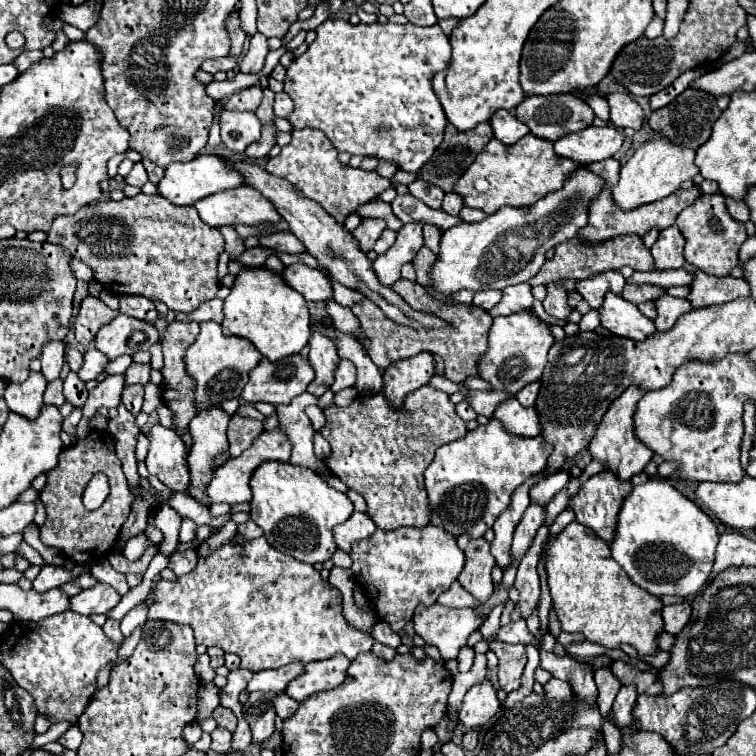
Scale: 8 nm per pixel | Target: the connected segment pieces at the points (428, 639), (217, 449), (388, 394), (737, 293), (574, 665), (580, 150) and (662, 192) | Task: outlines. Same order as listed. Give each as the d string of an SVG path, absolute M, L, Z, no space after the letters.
M439 603L417 607L413 617L417 635L421 635L425 643L435 645L445 661L457 657L459 649L467 643L467 637L477 631L483 621L485 617L477 609L441 607Z
M221 407L203 411L189 423L193 447L189 453L191 483L187 493L189 497L193 497L205 507L211 505L211 503L205 503L205 487L209 485L213 471L219 467L215 459L229 449L227 423L229 423L229 415L225 415Z
M419 353L415 357L391 363L383 373L383 395L387 403L401 409L405 395L427 385L435 373L435 357L431 353Z
M685 263L683 269L695 273L695 279L691 283L691 293L687 295L691 299L693 309L709 307L715 303L727 303L737 297L749 297L749 285L743 279L733 279L729 275L711 277L689 263Z
M541 651L541 667L547 669L553 677L571 683L573 693L577 697L587 699L591 703L597 699L593 671L589 671L589 667L585 667L585 663L577 661L575 657L571 657L571 655L559 657L551 651Z
M587 127L569 133L553 143L557 155L573 159L579 165L589 165L613 157L623 145L623 133L615 127Z
M653 133L653 141L641 145L627 159L627 163L621 165L619 183L613 185L613 191L611 191L613 203L617 203L617 207L621 207L621 211L631 211L635 207L659 201L659 199L675 193L683 181L693 179L699 173L693 159L695 159L695 151L691 151L687 147L671 145L665 137L661 137L659 133Z

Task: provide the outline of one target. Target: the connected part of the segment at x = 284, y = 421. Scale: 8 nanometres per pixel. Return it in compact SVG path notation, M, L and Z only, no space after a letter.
M301 393L289 405L277 407L279 427L287 433L293 445L289 463L311 469L311 471L319 471L323 467L321 459L317 459L313 453L313 433L315 431L311 429L311 421L305 415L305 407L315 405L315 403L317 403L317 397L309 393Z

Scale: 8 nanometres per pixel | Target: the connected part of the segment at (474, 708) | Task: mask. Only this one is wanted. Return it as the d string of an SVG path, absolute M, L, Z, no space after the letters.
M483 679L481 683L473 685L463 703L461 703L461 711L459 711L459 721L467 727L467 729L475 729L485 725L497 711L501 709L499 701L497 701L497 691L491 685L489 679Z

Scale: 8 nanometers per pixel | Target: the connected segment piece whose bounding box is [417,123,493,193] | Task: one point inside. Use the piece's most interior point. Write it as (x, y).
(458, 150)

